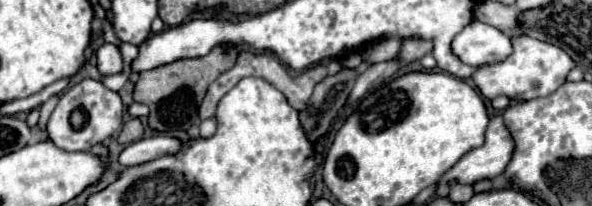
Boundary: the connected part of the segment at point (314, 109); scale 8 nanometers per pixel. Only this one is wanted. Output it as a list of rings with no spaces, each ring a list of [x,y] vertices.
[[[345,68],[337,76],[329,76],[315,86],[307,110],[299,112],[299,122],[311,144],[315,144],[329,132],[331,122],[343,108],[355,80],[357,76],[353,74],[353,70]]]

